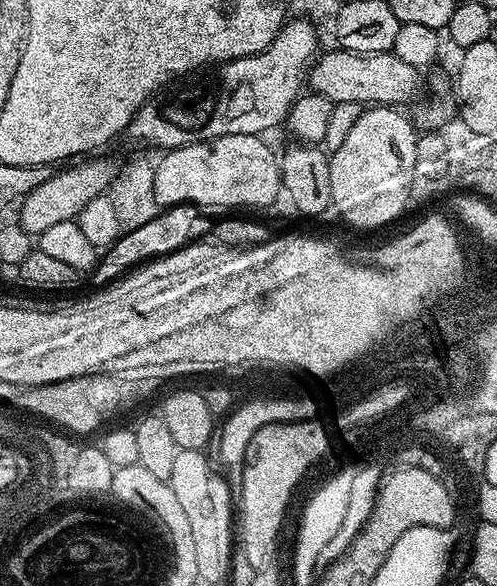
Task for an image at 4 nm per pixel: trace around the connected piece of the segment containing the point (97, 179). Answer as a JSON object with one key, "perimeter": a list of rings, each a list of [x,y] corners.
{"perimeter":[[[85,158],[80,161],[78,168],[69,168],[73,166],[65,166],[60,170],[54,171],[51,178],[47,178],[47,182],[43,182],[39,186],[35,186],[35,190],[31,190],[20,201],[21,217],[19,223],[22,228],[28,230],[31,234],[39,234],[43,230],[48,230],[50,226],[56,226],[59,222],[67,222],[68,220],[77,220],[80,217],[83,206],[87,206],[87,202],[91,202],[91,198],[96,196],[104,196],[110,189],[110,184],[116,178],[119,168],[113,165],[109,160],[89,160],[93,158]]]}

